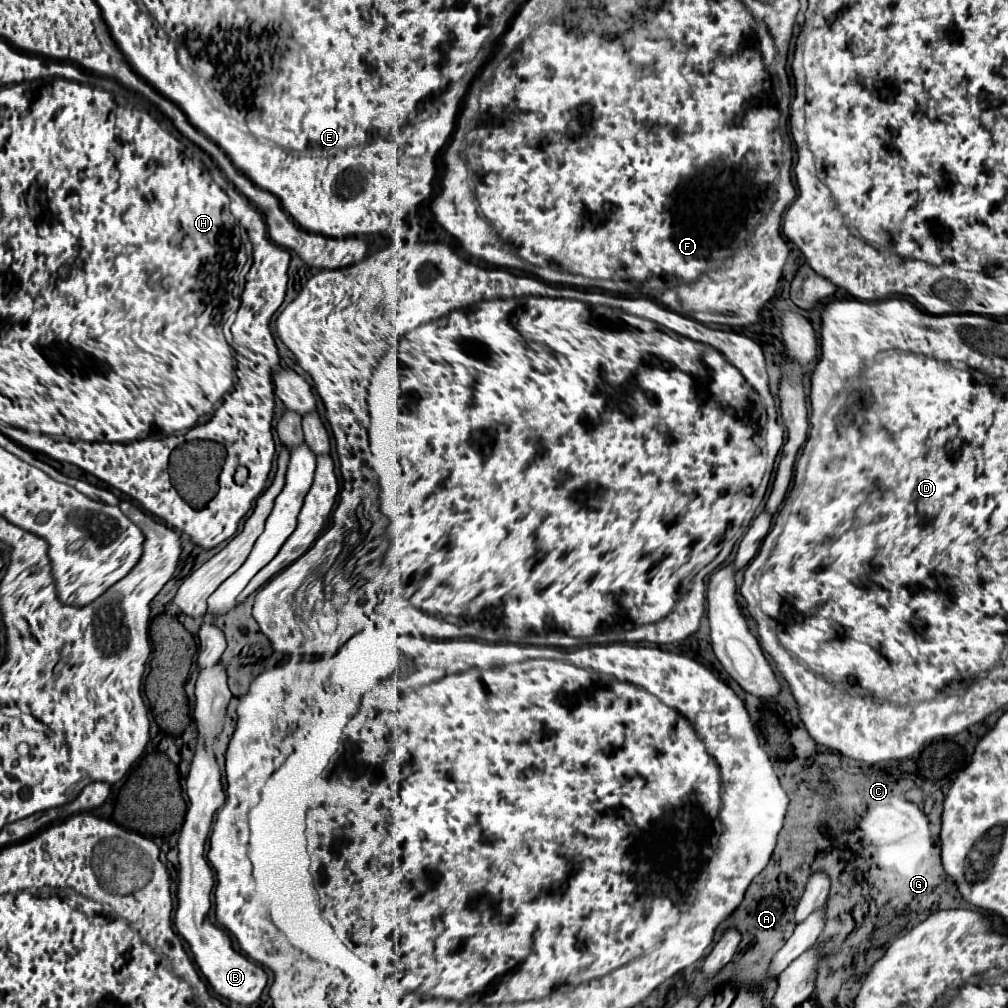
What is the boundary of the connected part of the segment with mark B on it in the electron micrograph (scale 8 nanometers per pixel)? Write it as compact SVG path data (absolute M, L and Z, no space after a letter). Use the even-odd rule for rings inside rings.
M203 747L197 749L193 757L193 763L187 775L187 795L189 795L189 809L187 809L185 823L181 827L181 835L177 841L179 883L177 883L177 909L175 909L173 925L175 925L177 935L183 941L187 941L199 973L209 981L213 991L239 1005L251 1005L261 997L267 985L267 973L263 971L263 967L259 967L257 963L253 963L251 959L235 951L231 937L221 927L205 921L211 909L211 889L215 885L211 867L205 859L205 839L211 831L215 811L225 803L225 793L223 793L221 771L215 761L215 755L205 751Z

